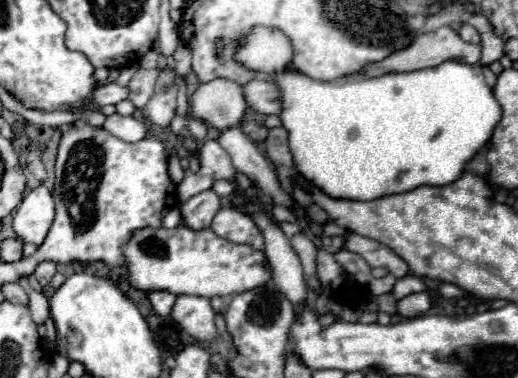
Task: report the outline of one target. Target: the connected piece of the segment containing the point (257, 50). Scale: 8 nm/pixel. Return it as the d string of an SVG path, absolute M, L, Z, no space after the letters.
M262 26L250 32L246 44L238 46L236 60L250 70L272 76L278 82L282 92L280 118L288 130L296 172L304 174L306 180L332 198L376 200L380 196L408 192L424 184L450 184L462 174L464 164L490 140L492 130L502 116L498 100L484 82L482 68L462 62L450 60L418 72L390 72L356 82L318 82L290 70L290 40L280 30Z

